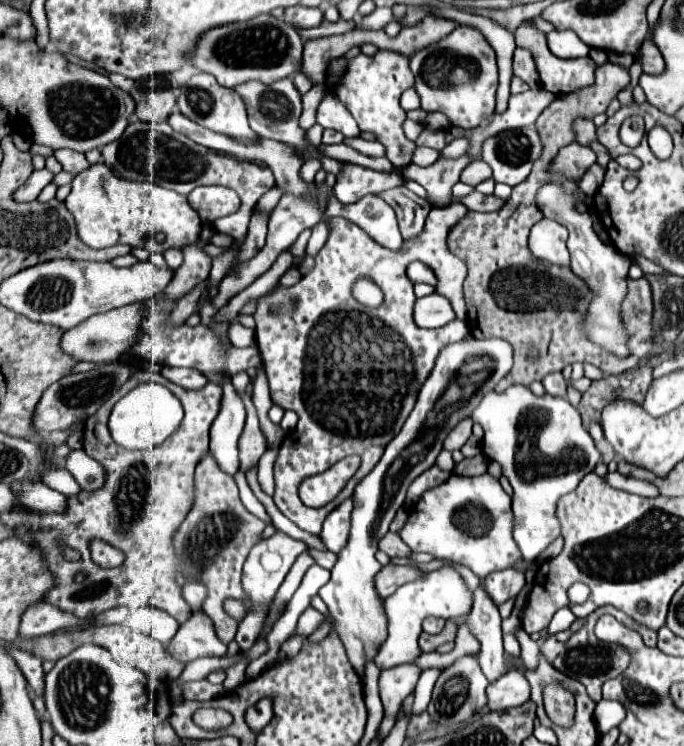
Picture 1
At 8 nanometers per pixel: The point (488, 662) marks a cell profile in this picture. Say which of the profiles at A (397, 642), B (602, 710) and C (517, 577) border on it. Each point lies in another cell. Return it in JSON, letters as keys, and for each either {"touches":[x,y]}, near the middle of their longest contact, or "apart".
{"A":{"touches":[472,604]},"B":"apart","C":{"touches":[488,594]}}

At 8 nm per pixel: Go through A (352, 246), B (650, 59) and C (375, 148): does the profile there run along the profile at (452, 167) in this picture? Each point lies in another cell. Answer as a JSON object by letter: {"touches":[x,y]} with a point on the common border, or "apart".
{"A":{"touches":[442,207]},"B":"apart","C":"apart"}

